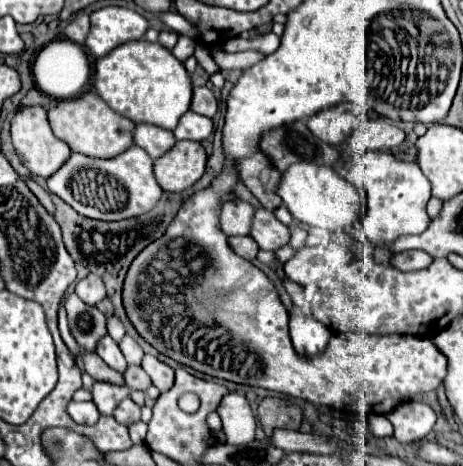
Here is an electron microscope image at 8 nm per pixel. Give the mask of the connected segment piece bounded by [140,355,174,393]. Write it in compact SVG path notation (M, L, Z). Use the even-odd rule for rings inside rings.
M144 355L144 359L142 359L140 365L142 365L142 369L150 375L152 383L154 383L162 393L172 387L174 369L172 369L170 365L162 363L160 359L156 359L156 357L152 357L152 355Z

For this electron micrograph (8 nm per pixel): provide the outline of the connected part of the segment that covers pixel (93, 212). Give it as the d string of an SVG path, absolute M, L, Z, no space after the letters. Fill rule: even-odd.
M132 145L112 159L94 159L72 153L70 159L48 177L48 189L80 215L100 221L120 221L144 215L162 197L162 189L152 173L152 159L138 145Z

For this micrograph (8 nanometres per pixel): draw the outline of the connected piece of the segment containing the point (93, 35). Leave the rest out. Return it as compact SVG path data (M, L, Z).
M102 7L90 15L90 33L86 47L94 57L104 57L114 47L142 39L148 29L148 21L128 7Z

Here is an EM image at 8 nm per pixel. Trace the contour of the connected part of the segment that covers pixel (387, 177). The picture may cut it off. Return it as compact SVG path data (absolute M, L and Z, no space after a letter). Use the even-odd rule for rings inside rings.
M370 151L362 155L364 167L364 233L374 243L388 243L400 235L416 235L428 227L426 205L432 197L430 181L424 177L416 163L398 161L394 155Z

